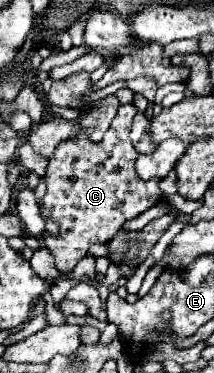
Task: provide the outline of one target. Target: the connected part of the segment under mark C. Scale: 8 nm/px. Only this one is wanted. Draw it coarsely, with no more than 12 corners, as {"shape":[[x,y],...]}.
{"shape":[[120,105],[100,143],[80,129],[44,175],[40,215],[62,273],[164,199],[144,181]]}

